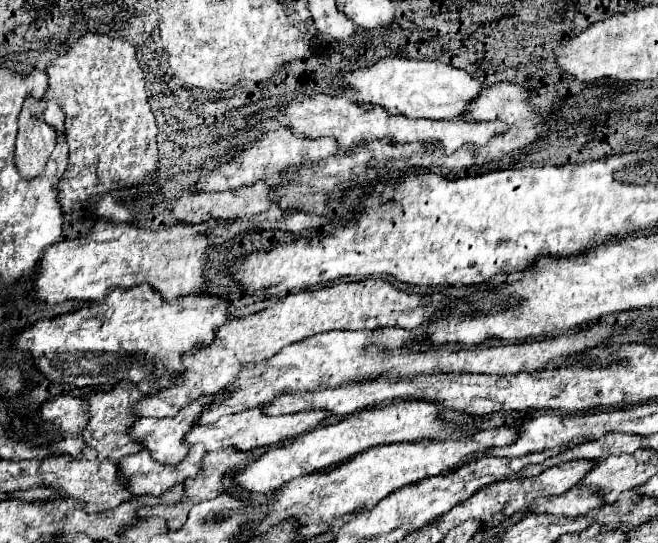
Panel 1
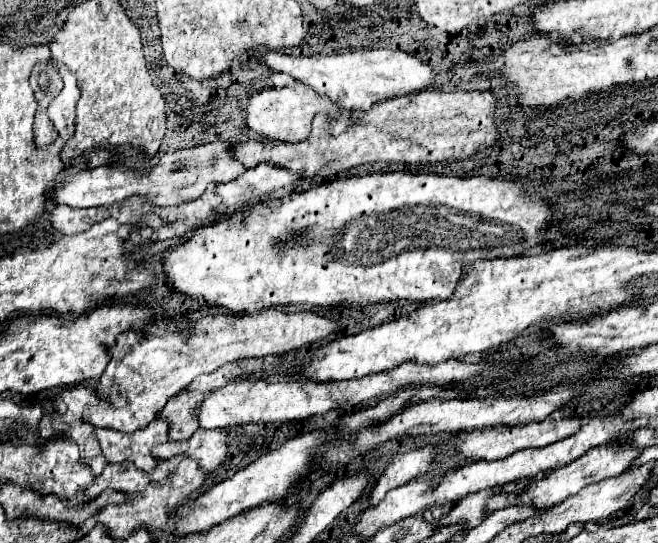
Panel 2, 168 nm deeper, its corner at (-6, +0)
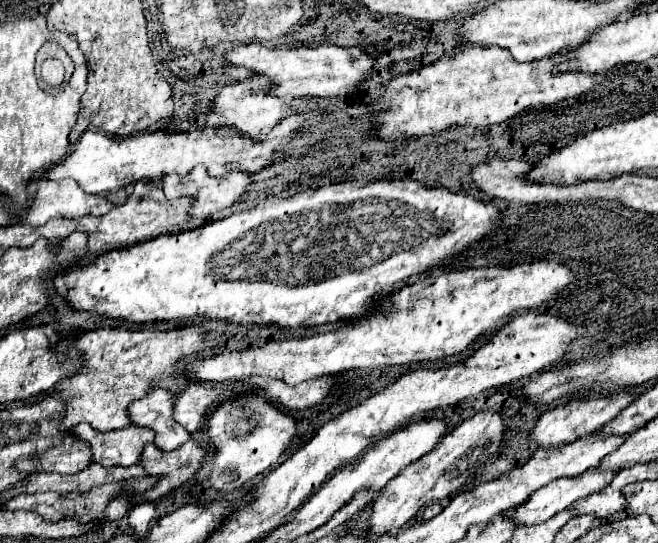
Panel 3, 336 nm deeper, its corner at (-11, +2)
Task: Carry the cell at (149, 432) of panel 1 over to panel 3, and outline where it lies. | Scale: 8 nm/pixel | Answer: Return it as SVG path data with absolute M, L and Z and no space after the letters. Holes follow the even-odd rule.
M80 423L68 433L76 439L86 441L92 449L92 463L100 463L102 467L138 465L144 445L154 443L154 433L136 425L100 433L92 429L88 423Z

